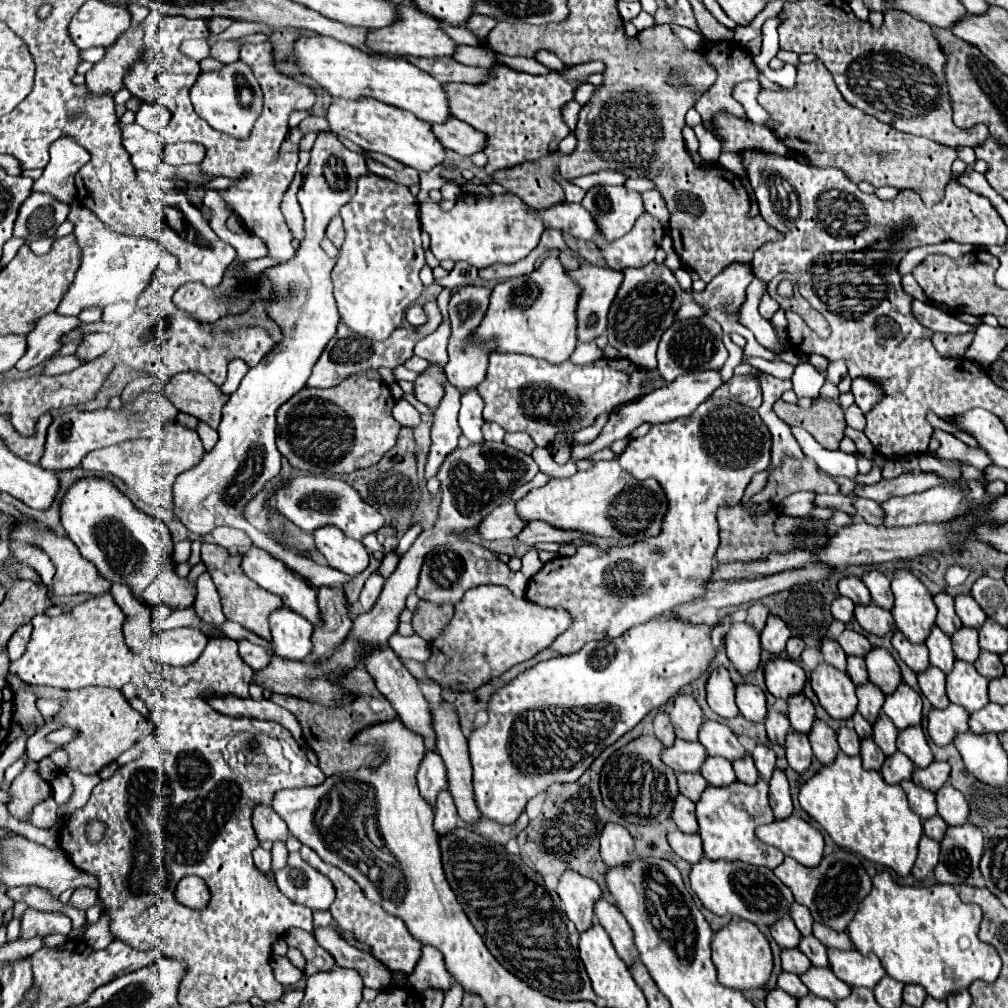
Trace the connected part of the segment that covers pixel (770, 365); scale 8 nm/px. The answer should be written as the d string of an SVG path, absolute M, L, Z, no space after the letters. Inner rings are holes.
M742 356L742 362L750 362L754 368L762 370L764 374L772 374L772 376L780 376L780 378L790 378L794 372L794 366L782 362L780 358L776 362L768 362L764 358L746 358Z

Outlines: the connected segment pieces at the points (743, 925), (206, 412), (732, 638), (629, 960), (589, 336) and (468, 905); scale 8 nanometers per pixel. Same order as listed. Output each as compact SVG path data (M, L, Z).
M730 920L712 936L712 962L718 970L718 982L734 990L764 988L772 974L772 950L766 936L748 920Z
M196 372L176 374L162 390L158 390L158 394L172 402L176 410L196 416L214 430L220 424L222 406L228 400L228 396L208 382L208 378Z
M730 622L730 630L726 634L726 652L728 660L736 666L736 670L746 676L754 672L760 664L760 632L752 630L748 624Z
M604 898L598 900L594 908L596 908L596 918L598 918L600 926L608 932L616 952L630 968L634 962L638 962L638 950L634 946L634 934L632 934L630 924L622 916L622 912L616 906L608 904Z
M584 262L568 274L582 286L582 298L576 312L578 340L590 342L606 330L608 308L622 284L622 272Z
M456 828L440 838L440 848L444 872L458 902L482 934L492 956L508 972L526 980L528 986L534 986L534 990L540 990L548 998L564 1002L596 1000L586 968L578 956L580 932L564 914L558 894L546 888L544 878L540 874L536 876L530 864L514 856L512 866L504 846L494 842L488 846L486 838L468 828Z

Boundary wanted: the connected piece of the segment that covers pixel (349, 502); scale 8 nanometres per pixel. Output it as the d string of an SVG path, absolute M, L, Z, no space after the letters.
M330 476L292 478L286 488L276 492L276 508L282 516L286 516L290 522L294 522L306 532L314 532L320 526L336 526L348 538L362 540L364 536L384 528L384 516L376 508L368 506L368 502L360 498L356 488L352 488L348 482L340 478Z

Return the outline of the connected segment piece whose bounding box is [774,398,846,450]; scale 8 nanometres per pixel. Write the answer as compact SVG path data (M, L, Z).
M816 398L810 410L804 410L798 404L786 404L784 400L778 400L774 404L774 412L788 426L800 426L808 430L826 450L838 450L840 440L844 438L846 422L844 410L838 400Z

